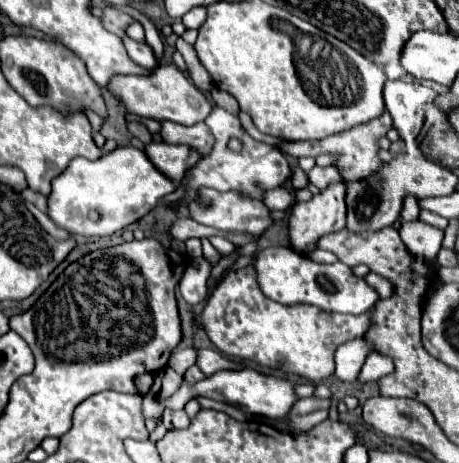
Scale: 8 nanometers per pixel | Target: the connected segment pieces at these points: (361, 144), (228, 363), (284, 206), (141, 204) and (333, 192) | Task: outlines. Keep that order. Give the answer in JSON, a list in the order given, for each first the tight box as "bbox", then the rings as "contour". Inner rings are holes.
[{"bbox":[278,112,392,180],"contour":[[[384,112],[382,116],[378,116],[378,120],[370,120],[370,124],[360,124],[358,128],[350,128],[346,132],[338,132],[334,136],[326,136],[322,140],[306,140],[306,142],[280,142],[278,148],[284,154],[290,154],[294,158],[302,158],[302,156],[320,156],[324,152],[334,152],[340,154],[336,160],[336,166],[342,174],[344,180],[362,180],[368,178],[372,172],[376,172],[380,168],[380,160],[378,160],[378,138],[382,138],[392,126],[392,118],[388,112]]]},{"bbox":[196,350,246,376],"contour":[[[198,350],[198,362],[196,364],[200,366],[200,370],[206,376],[212,376],[220,370],[242,370],[242,368],[246,368],[242,362],[234,362],[218,350]]]},{"bbox":[264,186,296,210],"contour":[[[280,186],[276,190],[266,192],[264,202],[270,210],[290,210],[296,204],[296,196],[294,196],[294,190],[288,190],[288,188]]]},{"bbox":[48,144,176,236],"contour":[[[126,144],[94,162],[74,158],[66,172],[52,180],[48,216],[56,226],[66,228],[72,234],[110,236],[146,216],[166,194],[172,194],[174,190],[176,184],[160,174],[144,150]]]},{"bbox":[288,184,346,252],"contour":[[[332,184],[326,190],[322,190],[318,196],[314,196],[310,202],[298,202],[292,208],[290,222],[288,222],[288,240],[290,248],[296,252],[312,252],[316,250],[316,240],[320,240],[326,234],[338,232],[346,226],[346,202],[344,202],[346,188],[344,184]]]}]

